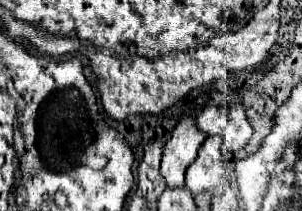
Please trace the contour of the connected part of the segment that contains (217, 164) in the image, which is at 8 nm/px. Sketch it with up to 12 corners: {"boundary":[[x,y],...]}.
{"boundary":[[207,136],[187,168],[185,186],[199,194],[225,182],[223,138]]}

